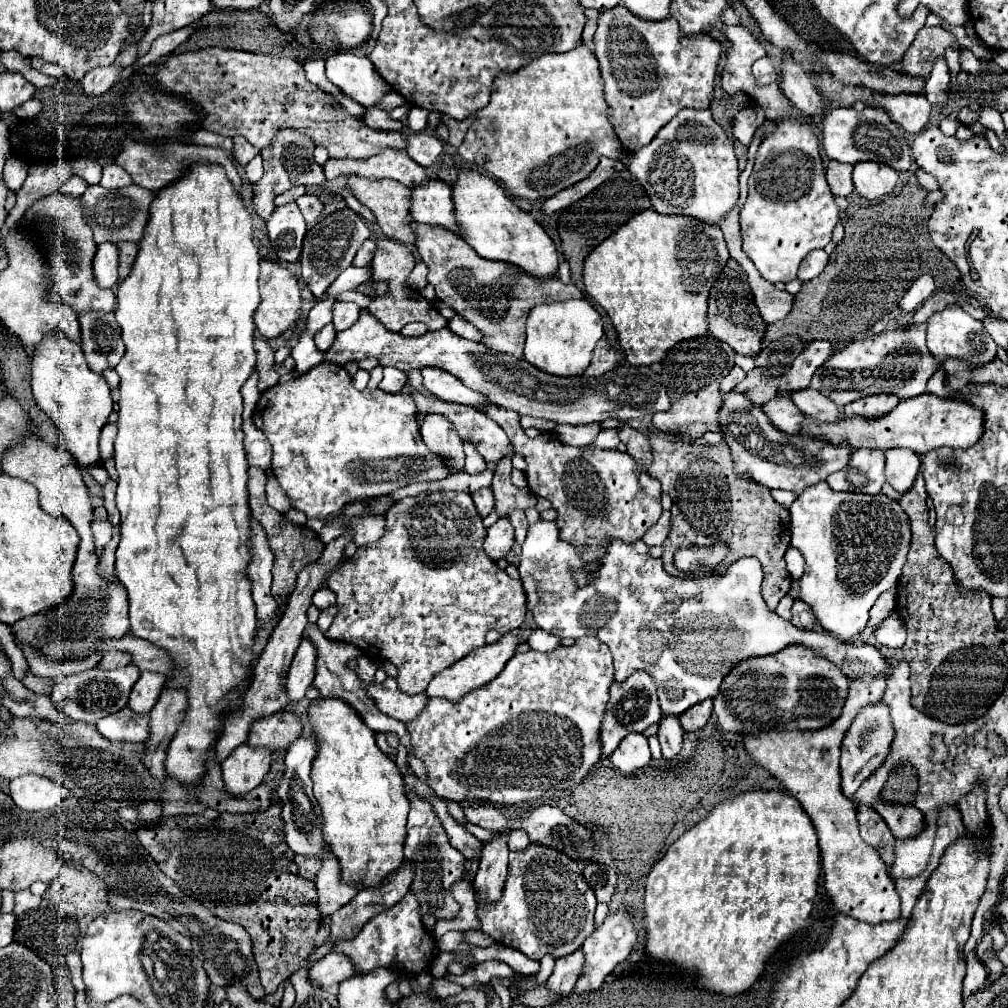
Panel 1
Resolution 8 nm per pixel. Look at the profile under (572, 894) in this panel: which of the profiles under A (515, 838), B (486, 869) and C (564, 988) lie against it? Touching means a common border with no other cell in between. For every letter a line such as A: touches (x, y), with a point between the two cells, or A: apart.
A: touches (521, 850)
B: touches (503, 887)
C: touches (568, 954)

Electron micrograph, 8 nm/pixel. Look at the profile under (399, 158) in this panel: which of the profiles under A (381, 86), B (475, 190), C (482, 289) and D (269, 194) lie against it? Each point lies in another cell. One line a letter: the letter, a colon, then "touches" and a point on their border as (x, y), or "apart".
A: apart
B: apart
C: apart
D: touches (324, 172)

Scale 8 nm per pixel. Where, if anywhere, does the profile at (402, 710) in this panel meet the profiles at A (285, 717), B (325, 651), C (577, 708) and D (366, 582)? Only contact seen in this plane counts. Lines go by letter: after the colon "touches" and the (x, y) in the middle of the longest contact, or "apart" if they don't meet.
A: apart
B: touches (378, 708)
C: touches (417, 713)
D: touches (405, 692)

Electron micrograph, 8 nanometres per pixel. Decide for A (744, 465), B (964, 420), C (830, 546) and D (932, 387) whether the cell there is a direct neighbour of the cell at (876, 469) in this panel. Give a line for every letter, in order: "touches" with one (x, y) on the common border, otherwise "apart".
A: touches (840, 468)
B: touches (869, 448)
C: touches (849, 491)
D: apart

